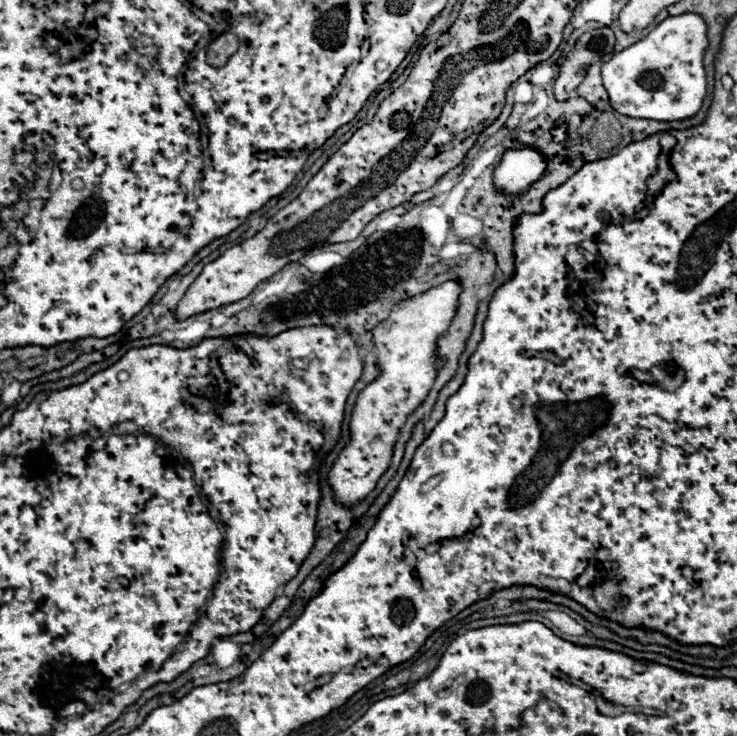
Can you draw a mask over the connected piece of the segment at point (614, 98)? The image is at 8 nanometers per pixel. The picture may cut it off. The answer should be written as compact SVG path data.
M698 14L666 18L646 38L612 54L612 58L602 64L602 80L610 94L612 108L632 118L664 122L694 116L706 96L706 74L702 68L706 46L706 22Z

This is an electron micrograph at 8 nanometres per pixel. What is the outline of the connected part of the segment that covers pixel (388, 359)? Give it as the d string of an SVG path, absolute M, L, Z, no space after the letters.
M446 280L422 294L406 298L392 308L392 314L372 330L376 346L376 366L380 374L358 394L350 418L350 440L328 472L328 484L334 500L344 506L362 502L380 476L388 470L394 444L406 418L426 400L440 366L438 338L446 334L456 308L462 286L458 280Z

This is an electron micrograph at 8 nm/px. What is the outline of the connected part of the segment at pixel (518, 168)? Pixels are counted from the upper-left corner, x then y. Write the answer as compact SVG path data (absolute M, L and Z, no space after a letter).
M530 146L518 150L506 150L500 164L494 168L494 186L506 196L520 196L520 184L526 188L542 176L544 160L542 152Z

